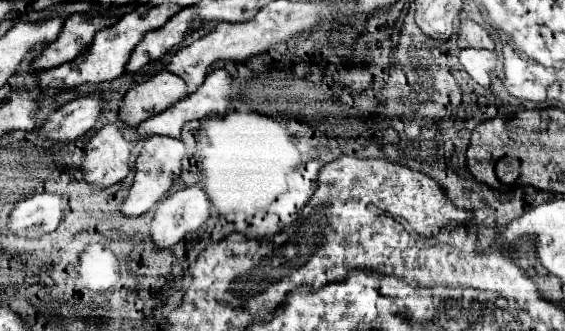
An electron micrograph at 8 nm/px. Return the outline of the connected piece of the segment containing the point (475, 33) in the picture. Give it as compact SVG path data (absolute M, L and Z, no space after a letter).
M462 21L460 35L458 35L458 47L460 49L490 49L494 51L492 37L474 21Z

